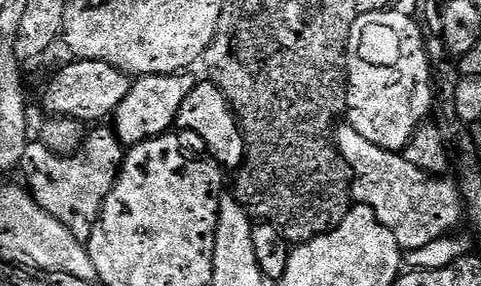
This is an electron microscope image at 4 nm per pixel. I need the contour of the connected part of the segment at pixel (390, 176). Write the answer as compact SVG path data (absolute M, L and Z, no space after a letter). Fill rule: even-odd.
M347 124L337 125L334 137L352 176L353 199L361 206L374 208L374 216L394 232L394 240L398 240L401 251L426 248L426 244L451 235L455 231L452 229L465 221L464 202L451 177L427 174L422 168L414 168L403 153L370 144L366 136L358 136Z

